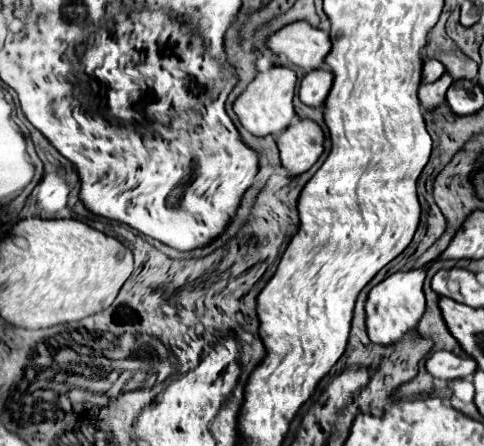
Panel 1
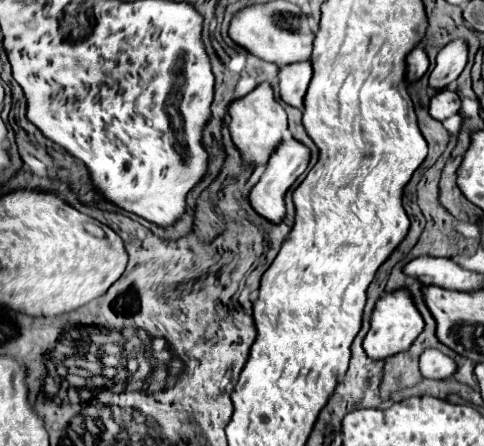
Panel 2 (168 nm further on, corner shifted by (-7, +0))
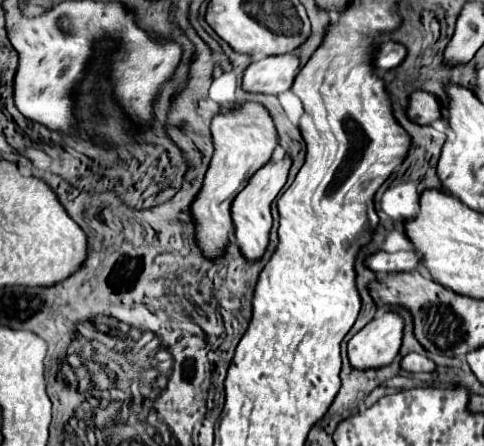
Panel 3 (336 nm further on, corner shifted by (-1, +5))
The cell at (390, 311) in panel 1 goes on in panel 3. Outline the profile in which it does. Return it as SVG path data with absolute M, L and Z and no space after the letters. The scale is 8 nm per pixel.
M386 309L348 341L348 357L356 369L376 369L394 361L402 347L404 319Z

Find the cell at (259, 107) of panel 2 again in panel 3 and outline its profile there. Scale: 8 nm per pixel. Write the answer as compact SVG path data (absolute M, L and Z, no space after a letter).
M246 101L234 107L230 113L218 113L212 119L212 137L214 137L216 151L206 171L202 191L192 205L198 245L202 247L206 257L210 255L210 259L222 255L230 239L230 229L232 229L230 205L234 197L246 187L248 179L262 165L270 161L272 151L278 145L278 133L276 133L272 115L262 103L256 103L256 101Z

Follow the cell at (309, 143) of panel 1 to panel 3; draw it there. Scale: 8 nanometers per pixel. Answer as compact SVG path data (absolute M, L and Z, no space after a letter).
M284 155L280 161L266 163L264 167L260 167L260 171L256 171L250 177L248 185L236 195L236 199L232 203L232 219L236 223L236 239L238 239L238 245L242 249L242 255L248 261L260 259L266 251L268 233L272 229L272 201L278 197L278 193L286 185L290 167L292 167L292 159L288 155Z

